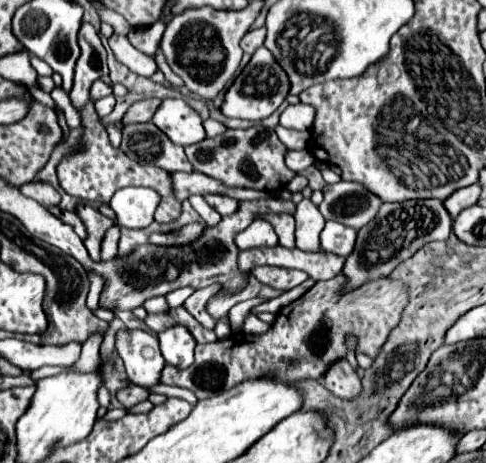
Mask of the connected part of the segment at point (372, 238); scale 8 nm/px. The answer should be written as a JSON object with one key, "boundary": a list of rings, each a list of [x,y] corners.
{"boundary":[[[411,199],[411,201],[401,201],[401,203],[383,203],[379,207],[379,213],[373,217],[373,221],[367,223],[365,227],[361,227],[357,233],[355,249],[347,257],[345,267],[343,267],[343,275],[347,281],[343,283],[341,291],[347,293],[347,289],[357,289],[359,285],[363,285],[367,281],[387,277],[401,261],[413,257],[423,245],[427,245],[431,241],[445,241],[445,237],[449,233],[451,233],[451,215],[447,213],[447,209],[443,209],[441,199]]]}

